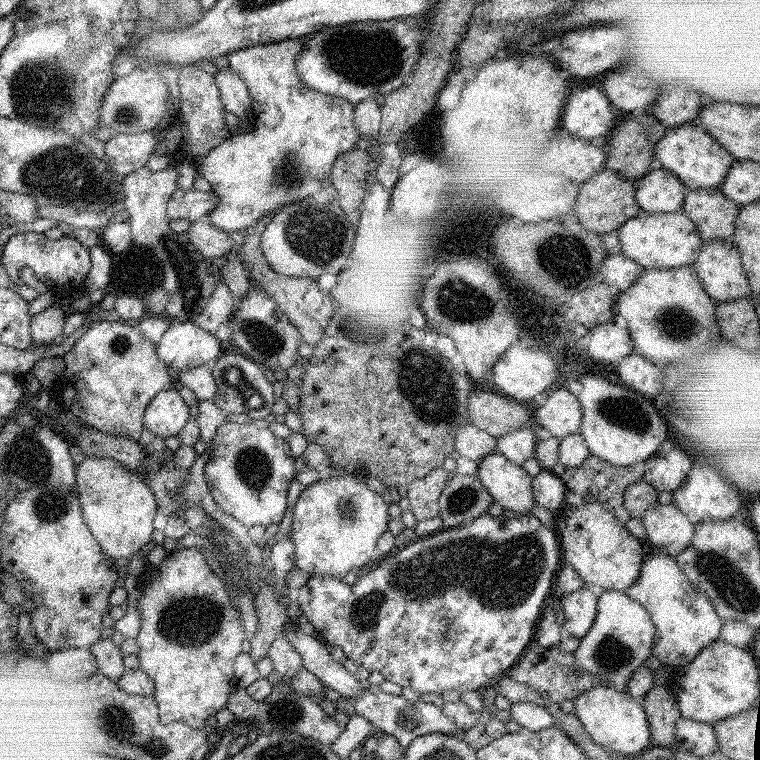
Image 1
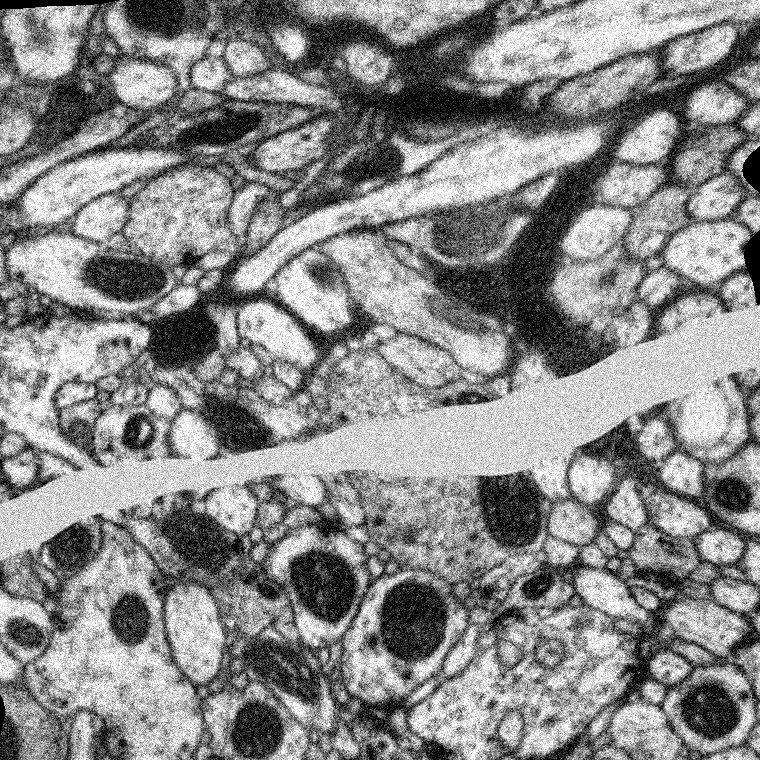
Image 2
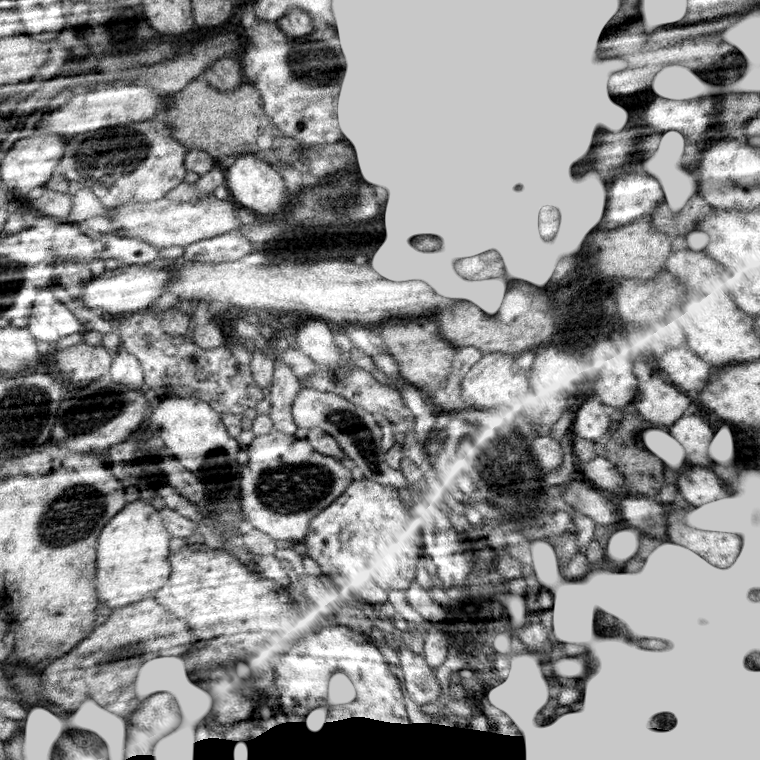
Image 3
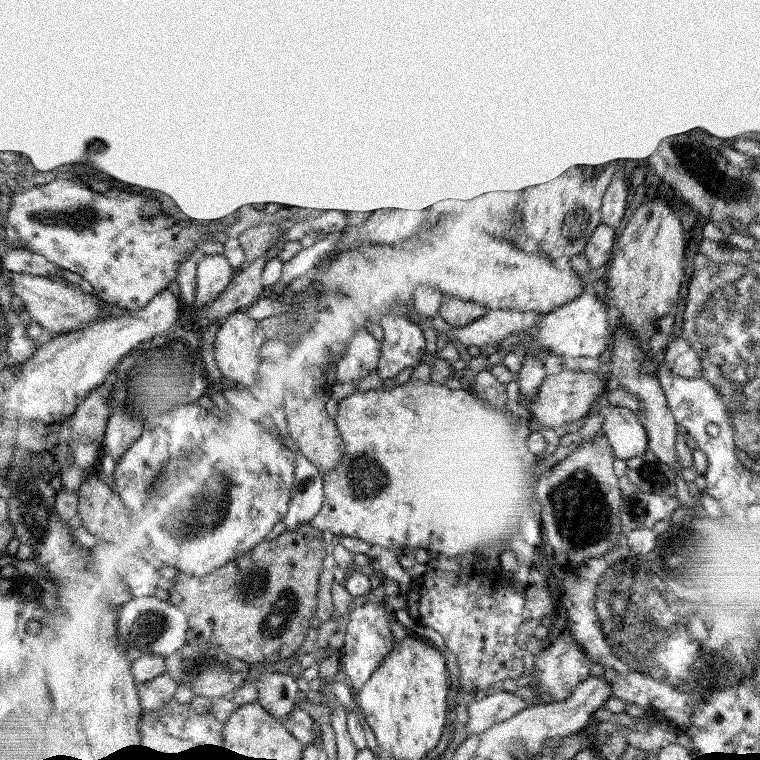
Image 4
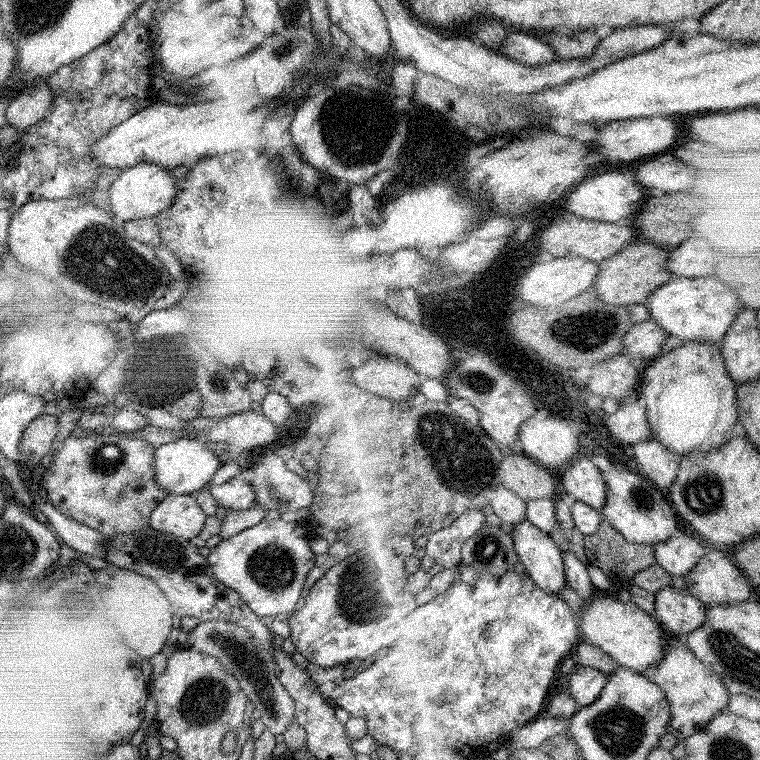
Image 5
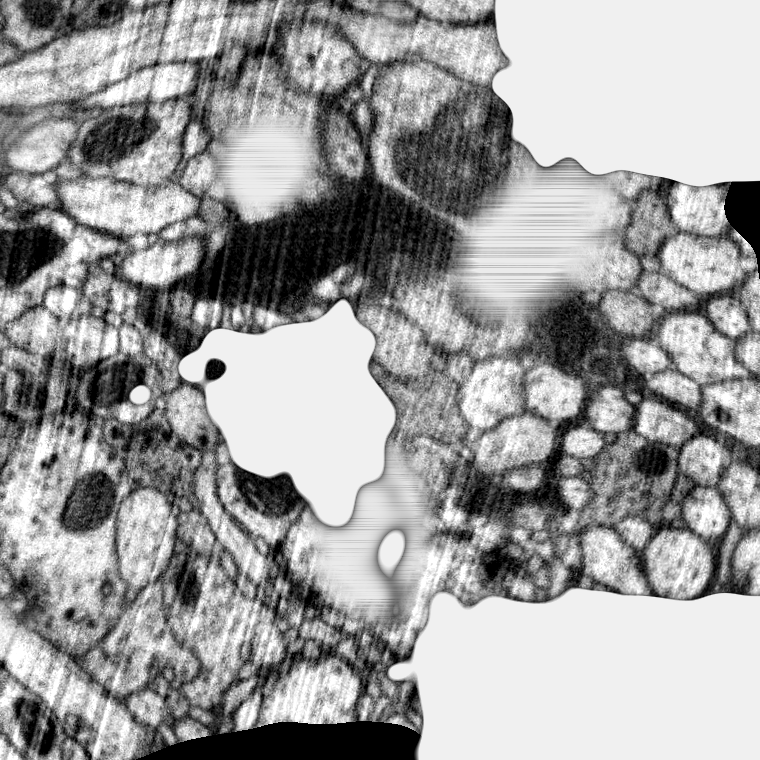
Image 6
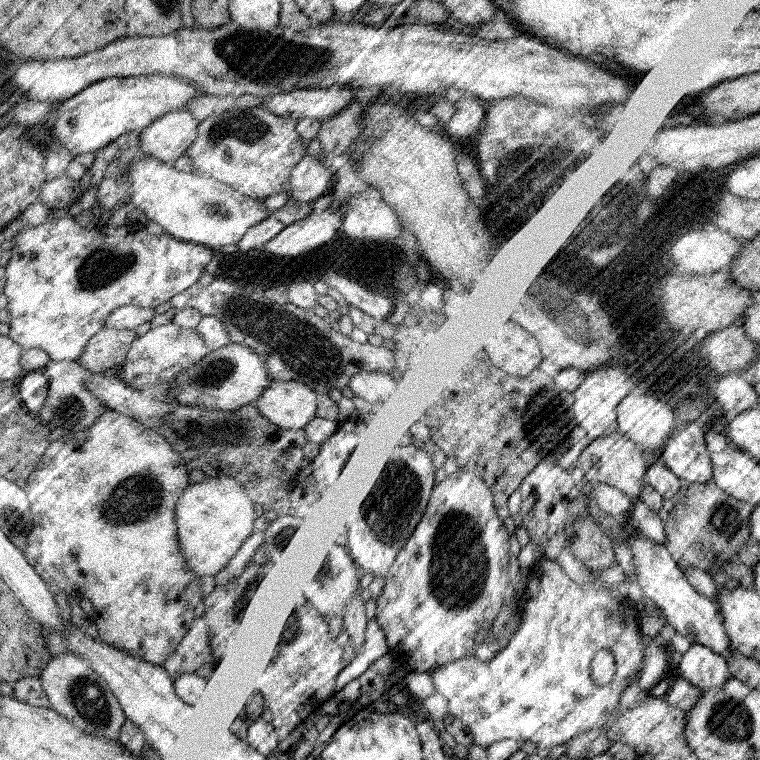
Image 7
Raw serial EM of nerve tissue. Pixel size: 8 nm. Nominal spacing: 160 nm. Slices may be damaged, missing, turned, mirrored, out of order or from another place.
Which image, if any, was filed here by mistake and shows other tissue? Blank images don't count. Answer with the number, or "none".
4

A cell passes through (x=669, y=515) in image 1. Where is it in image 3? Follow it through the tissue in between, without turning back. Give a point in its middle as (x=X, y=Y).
(x=701, y=487)

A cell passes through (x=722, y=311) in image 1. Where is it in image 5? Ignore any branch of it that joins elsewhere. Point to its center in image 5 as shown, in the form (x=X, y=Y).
(x=758, y=415)

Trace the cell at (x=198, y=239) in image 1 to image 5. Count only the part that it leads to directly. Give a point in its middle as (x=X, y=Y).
(x=259, y=362)

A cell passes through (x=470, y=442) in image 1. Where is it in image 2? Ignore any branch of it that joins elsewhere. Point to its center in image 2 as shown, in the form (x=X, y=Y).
(x=561, y=555)

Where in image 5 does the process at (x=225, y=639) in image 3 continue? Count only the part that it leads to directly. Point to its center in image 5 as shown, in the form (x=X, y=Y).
(x=197, y=699)

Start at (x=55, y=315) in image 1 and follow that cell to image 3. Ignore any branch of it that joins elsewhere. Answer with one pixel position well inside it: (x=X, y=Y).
(x=10, y=351)

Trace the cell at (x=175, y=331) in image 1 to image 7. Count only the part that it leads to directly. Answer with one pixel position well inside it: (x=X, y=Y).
(x=229, y=379)

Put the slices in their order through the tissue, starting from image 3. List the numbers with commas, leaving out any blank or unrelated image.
3, 6, 7, 2, 5, 1

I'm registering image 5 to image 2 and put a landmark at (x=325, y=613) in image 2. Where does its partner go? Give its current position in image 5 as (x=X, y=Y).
(x=277, y=596)

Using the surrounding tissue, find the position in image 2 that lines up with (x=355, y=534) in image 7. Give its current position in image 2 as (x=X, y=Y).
(x=298, y=625)

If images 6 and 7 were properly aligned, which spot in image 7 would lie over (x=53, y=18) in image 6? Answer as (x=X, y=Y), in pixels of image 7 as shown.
(x=174, y=8)

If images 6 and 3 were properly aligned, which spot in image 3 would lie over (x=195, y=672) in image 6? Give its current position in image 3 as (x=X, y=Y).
(x=205, y=653)

